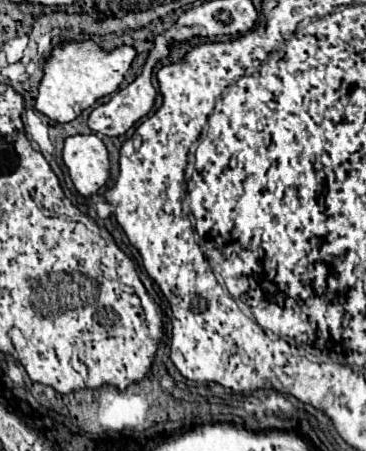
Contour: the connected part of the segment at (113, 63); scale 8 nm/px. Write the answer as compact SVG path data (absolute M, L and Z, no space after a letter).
M92 40L56 46L52 50L50 60L44 66L44 78L40 82L36 110L60 124L72 122L96 100L114 94L120 88L124 80L124 72L130 68L134 56L136 50L132 46L120 46L112 52L104 52Z

